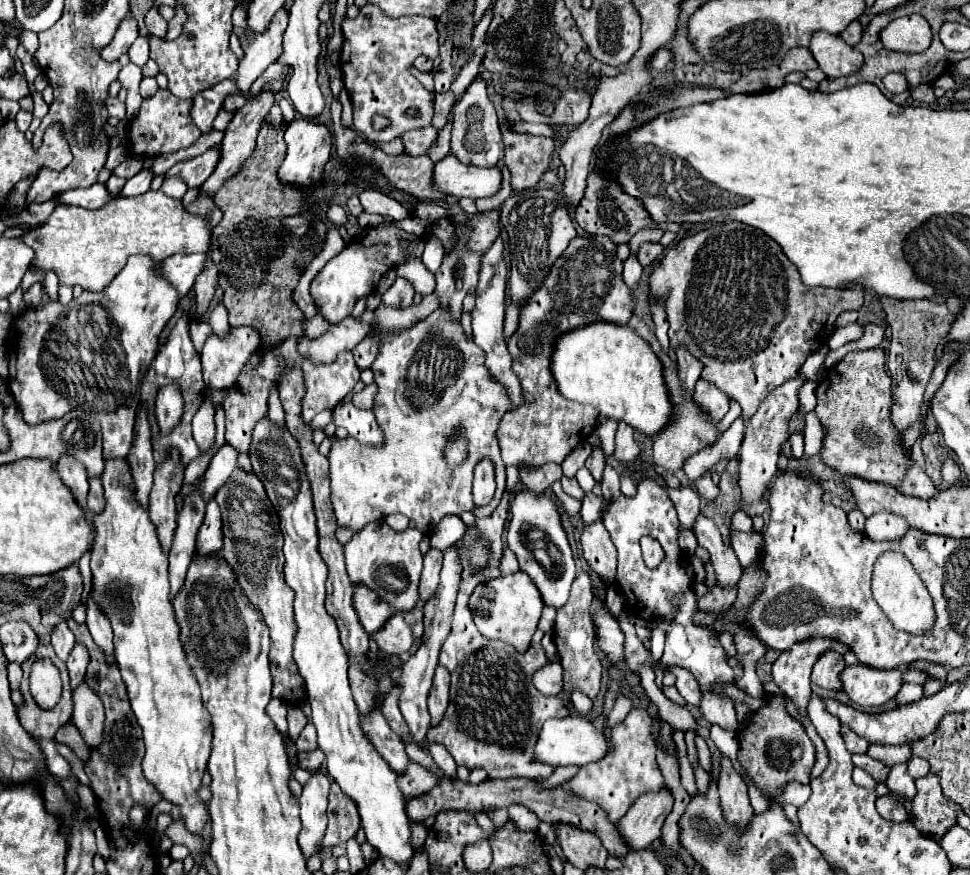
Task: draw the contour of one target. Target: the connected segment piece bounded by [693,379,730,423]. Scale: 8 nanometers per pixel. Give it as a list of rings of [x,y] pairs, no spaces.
[[[702,379],[696,383],[693,398],[696,405],[704,411],[704,415],[709,415],[710,421],[714,423],[718,423],[726,415],[730,405],[730,399],[722,395],[722,391],[718,391],[712,383],[706,383]]]

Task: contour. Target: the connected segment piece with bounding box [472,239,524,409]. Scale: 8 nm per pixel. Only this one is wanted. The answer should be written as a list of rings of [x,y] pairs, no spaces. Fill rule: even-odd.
[[[496,239],[494,244],[482,257],[479,281],[476,287],[476,307],[472,311],[472,331],[474,343],[486,353],[486,367],[492,377],[496,377],[506,389],[512,399],[512,409],[524,403],[522,387],[514,371],[510,369],[510,353],[506,349],[506,341],[502,335],[504,327],[504,295],[506,295],[506,263],[502,257],[502,239]]]

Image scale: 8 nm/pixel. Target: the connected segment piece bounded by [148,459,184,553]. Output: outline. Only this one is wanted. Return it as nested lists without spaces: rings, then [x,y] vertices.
[[[174,459],[162,463],[154,473],[154,487],[150,493],[150,521],[156,527],[162,551],[168,553],[176,531],[176,503],[174,497],[182,487],[184,467],[178,467]]]

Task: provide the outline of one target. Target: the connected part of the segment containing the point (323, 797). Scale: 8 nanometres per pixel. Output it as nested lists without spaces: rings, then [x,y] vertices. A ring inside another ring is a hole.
[[[316,771],[310,781],[304,785],[302,795],[298,797],[302,831],[300,831],[300,849],[306,859],[322,851],[320,841],[326,833],[326,807],[328,807],[328,787],[330,779]]]

